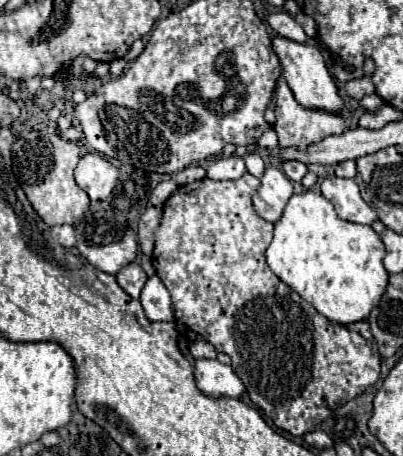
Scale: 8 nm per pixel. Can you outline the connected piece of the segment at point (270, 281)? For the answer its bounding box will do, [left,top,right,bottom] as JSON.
[152,174,380,436]

